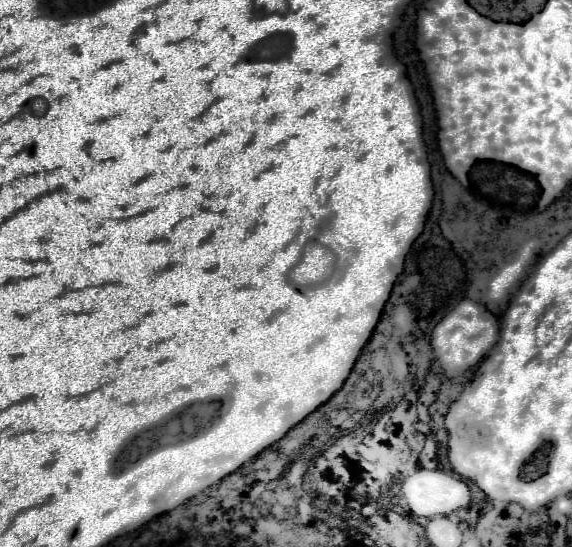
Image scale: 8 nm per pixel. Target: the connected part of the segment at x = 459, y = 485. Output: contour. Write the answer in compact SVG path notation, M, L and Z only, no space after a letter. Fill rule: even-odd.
M418 468L412 476L404 478L400 484L400 498L408 504L408 512L416 516L436 516L436 514L450 514L454 510L466 508L472 500L472 492L464 480L458 476L448 474L444 470L424 470Z

